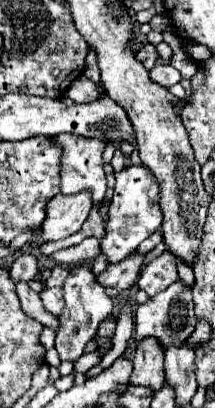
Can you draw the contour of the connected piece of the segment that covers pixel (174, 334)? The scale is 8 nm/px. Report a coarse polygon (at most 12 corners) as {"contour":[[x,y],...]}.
{"contour":[[174,282],[140,304],[134,340],[182,346],[194,332],[192,288]]}

